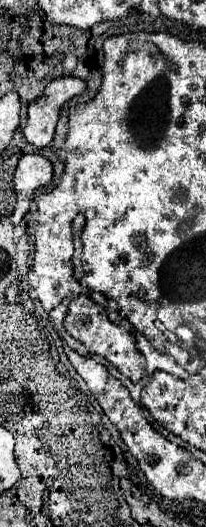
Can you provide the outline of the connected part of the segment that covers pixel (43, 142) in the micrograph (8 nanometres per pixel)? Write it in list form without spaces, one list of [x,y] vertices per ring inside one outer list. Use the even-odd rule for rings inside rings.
[[[74,76],[52,80],[46,86],[44,94],[34,102],[30,102],[28,106],[28,122],[24,126],[24,138],[36,148],[50,146],[60,116],[60,108],[74,96],[80,96],[84,90],[86,82]]]

